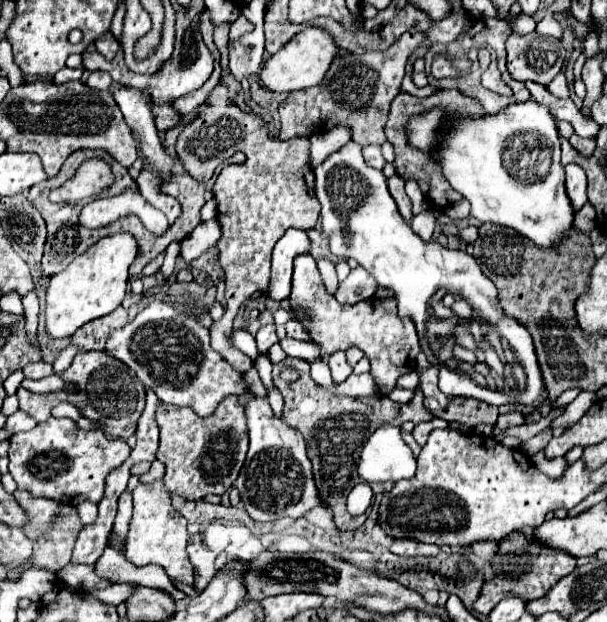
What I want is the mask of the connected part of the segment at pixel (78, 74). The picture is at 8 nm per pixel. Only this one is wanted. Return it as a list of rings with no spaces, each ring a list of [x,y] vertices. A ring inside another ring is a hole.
[[[62,68],[54,76],[54,82],[62,84],[62,82],[68,82],[68,80],[82,80],[82,76],[84,76],[84,68],[80,68],[80,70],[66,70],[66,68]]]

